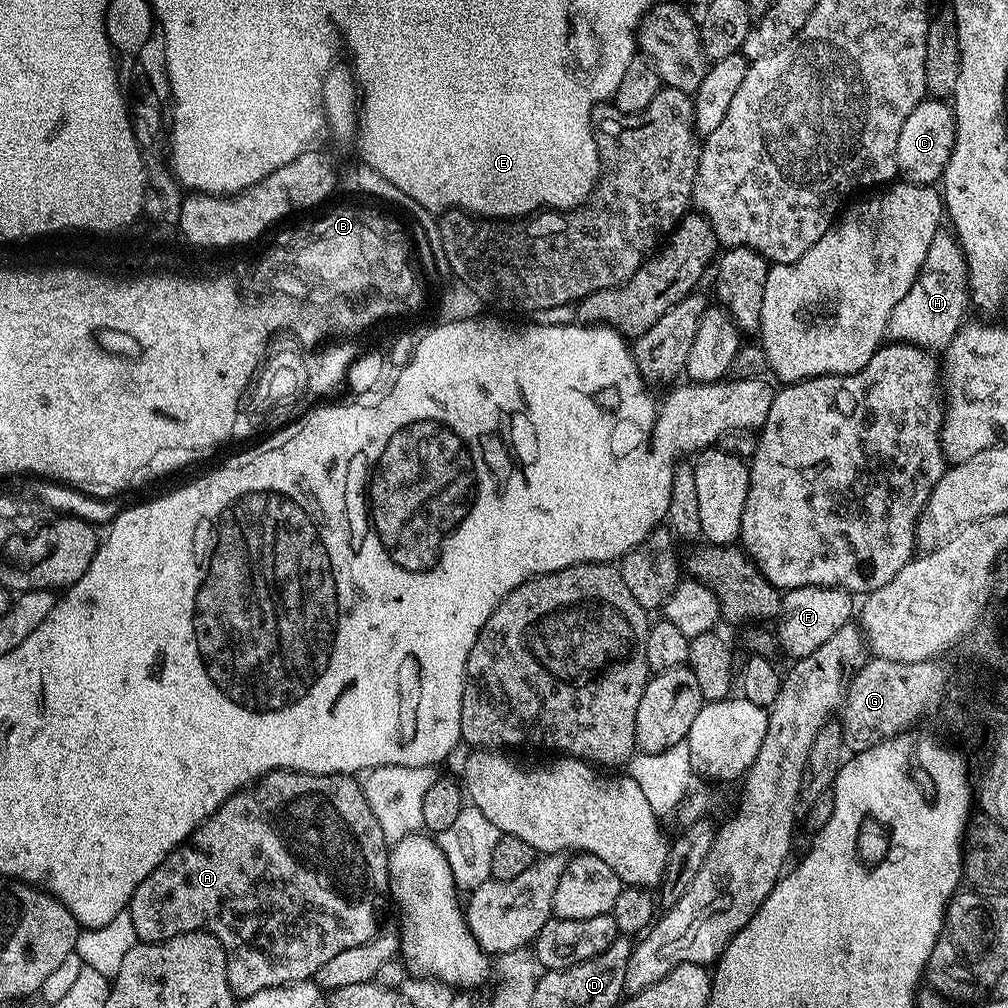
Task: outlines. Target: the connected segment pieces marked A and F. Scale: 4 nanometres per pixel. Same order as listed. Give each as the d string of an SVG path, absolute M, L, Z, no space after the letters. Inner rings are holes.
M281 770L281 771L279 771L279 772L268 772L268 773L266 773L266 775L265 775L265 776L262 776L262 777L260 777L260 779L259 779L259 780L257 780L257 781L256 781L256 783L254 783L254 784L249 784L249 785L248 785L248 787L247 787L247 788L241 788L241 789L240 789L240 791L238 791L238 792L236 792L236 793L234 793L234 795L232 795L232 796L230 796L230 797L229 797L229 798L228 798L228 800L227 800L227 801L226 801L226 802L222 802L222 806L218 806L218 810L217 810L217 811L216 811L216 813L215 813L215 814L214 814L214 815L213 815L213 816L207 816L207 818L205 818L205 820L204 820L204 821L202 821L202 822L201 822L201 824L199 824L199 825L198 825L198 827L196 827L196 828L195 828L195 829L194 829L194 830L193 830L193 831L192 831L192 833L191 833L191 834L190 834L190 835L188 835L188 839L187 839L187 840L183 840L183 842L182 842L182 843L181 843L181 844L180 844L180 845L179 845L179 846L177 846L177 847L176 847L176 849L175 849L175 850L174 850L174 851L173 851L173 852L172 852L172 853L170 853L170 855L168 855L168 856L167 856L167 858L166 858L166 859L164 859L164 861L163 861L163 862L161 862L161 863L160 863L160 865L158 865L158 866L157 866L157 867L156 867L156 868L155 868L155 870L154 870L154 871L153 871L153 872L152 872L152 873L151 873L151 874L150 874L150 878L146 878L146 882L142 882L142 883L141 883L141 884L140 884L140 885L138 885L138 887L136 887L136 889L135 889L135 890L134 890L134 894L133 894L133 895L132 895L132 901L130 901L130 902L129 902L129 903L128 903L128 906L127 906L127 909L126 909L126 910L127 910L127 911L128 911L128 913L129 913L129 914L130 914L130 922L134 922L134 930L135 930L135 931L136 931L136 939L137 939L137 941L140 941L140 942L143 942L143 943L146 943L146 944L157 944L157 942L158 942L158 941L160 941L160 940L169 940L169 939L170 939L170 938L174 938L174 937L175 937L175 936L177 936L177 935L178 935L178 934L182 934L182 933L183 933L183 932L209 932L209 934L211 934L211 936L213 936L213 937L214 937L214 938L218 938L218 942L222 942L222 946L223 946L223 947L224 947L224 949L225 949L225 950L226 950L226 962L227 962L227 963L228 963L228 981L229 981L229 982L230 982L230 986L231 986L231 987L232 987L232 991L233 991L233 993L235 993L235 995L236 995L236 996L237 996L237 997L240 997L240 998L243 998L243 997L245 997L245 996L249 996L249 995L250 995L250 994L258 994L258 990L266 990L266 989L267 989L267 988L273 988L273 987L274 987L274 986L282 986L282 985L283 985L283 984L296 984L296 983L297 983L297 982L298 982L298 981L299 981L299 980L312 980L312 979L313 979L313 977L315 977L315 974L316 974L316 972L317 972L317 971L318 971L318 970L319 970L319 969L320 969L320 968L321 968L321 967L322 967L322 966L326 966L326 962L330 962L330 958L335 958L335 956L337 956L337 955L338 955L338 954L342 954L342 950L350 950L350 946L362 946L362 945L363 945L363 944L365 944L365 943L366 943L366 942L370 942L370 941L371 941L371 940L373 940L373 938L375 938L375 936L376 936L376 935L377 935L377 934L378 934L378 927L377 927L377 928L376 928L376 923L378 923L378 922L379 922L379 920L380 920L380 907L382 907L382 906L383 906L383 904L384 904L384 892L385 892L385 896L386 896L386 893L387 893L387 892L388 892L388 891L389 891L389 888L390 888L390 881L389 881L389 879L388 879L388 854L389 854L389 851L390 851L390 844L389 844L389 841L387 841L387 840L385 840L385 838L384 838L384 835L383 835L383 834L382 834L382 826L378 826L378 818L374 818L374 810L370 810L370 806L369 806L369 805L368 805L368 803L367 803L367 802L366 802L366 798L365 798L365 797L364 797L364 789L363 789L363 787L362 787L362 784L361 784L361 781L360 781L360 780L359 780L359 779L357 779L357 777L356 777L356 776L355 776L355 775L352 775L352 774L345 774L345 775L343 775L343 776L319 776L319 775L318 775L318 774L310 774L310 773L309 773L309 772L285 772L285 771L283 771L283 770ZM260 880L262 880L262 882L266 882L266 880L272 880L272 882L278 882L278 884L258 884L258 886L260 886L260 888L262 888L262 886L264 886L264 888L266 888L266 886L272 886L272 892L270 892L270 888L268 888L268 894L278 894L278 898L276 898L276 902L274 902L274 904L272 904L272 908L276 908L276 910L278 910L278 912L280 912L280 920L282 920L282 922L278 922L278 920L276 920L276 924L272 924L272 916L270 916L270 918L268 918L268 920L266 920L266 922L260 922L260 912L258 912L258 910L260 910L260 906L258 906L258 908L256 908L256 900L254 900L254 892L252 892L252 890L254 890L254 884L256 884L256 882L260 882ZM284 884L290 884L290 888L292 888L292 884L294 884L294 886L296 886L296 884L306 884L306 888L310 888L310 894L308 894L308 904L306 904L306 916L304 916L304 920L302 920L302 918L300 918L300 910L298 910L298 916L296 916L296 912L294 912L294 926L292 926L292 922L290 922L290 924L288 924L288 920L286 920L286 906L284 906L284 902L282 902L282 894L284 894ZM244 902L252 902L252 908L250 908L250 910L248 910L248 908L246 908L246 906L244 906ZM256 924L258 924L258 926L262 926L262 930L264 930L264 932L262 932L262 940L260 940L260 944L256 944L256 948L254 948L254 946L252 946L252 948L250 948L250 944L246 944L246 942L256 942L256 934L254 934L254 932L256 932ZM280 942L286 942L286 944L288 944L288 942L290 942L290 944L288 944L288 946L292 946L292 948L296 948L296 960L294 960L294 964L292 964L292 966L288 966L288 968L266 968L266 966L262 966L262 964L260 964L260 962L258 962L258 954L254 954L254 952L258 952L258 950L260 950L260 948L270 948L270 944L276 944L276 946L278 946L278 944L280 944Z
M802 586L787 589L780 597L780 614L774 624L774 635L778 641L779 651L792 656L791 658L814 654L814 650L818 650L818 646L823 646L832 635L838 634L838 630L842 630L842 626L846 626L853 619L854 604L852 608L852 600L854 600L853 593L845 592L843 588Z

